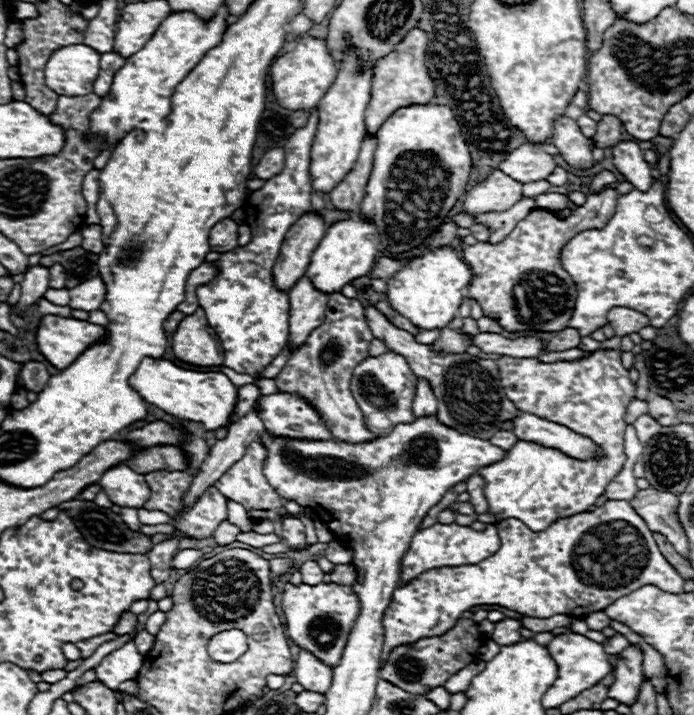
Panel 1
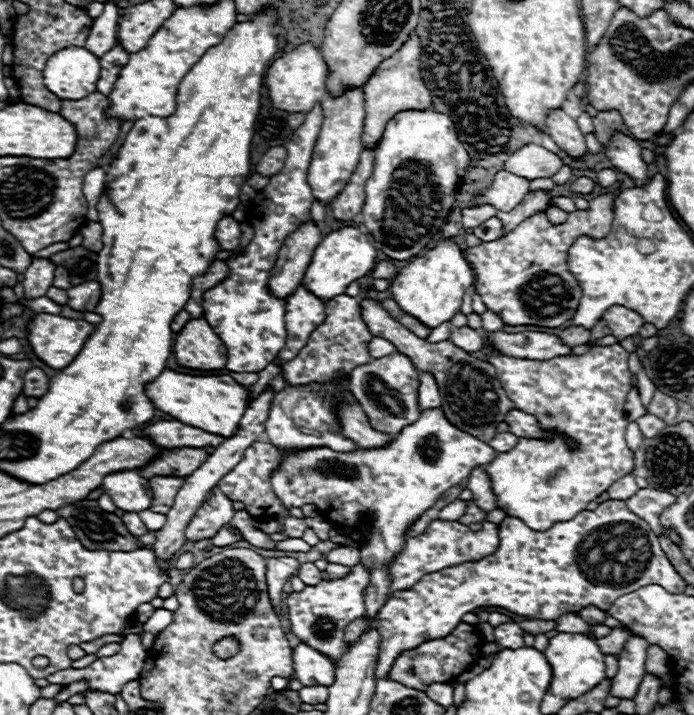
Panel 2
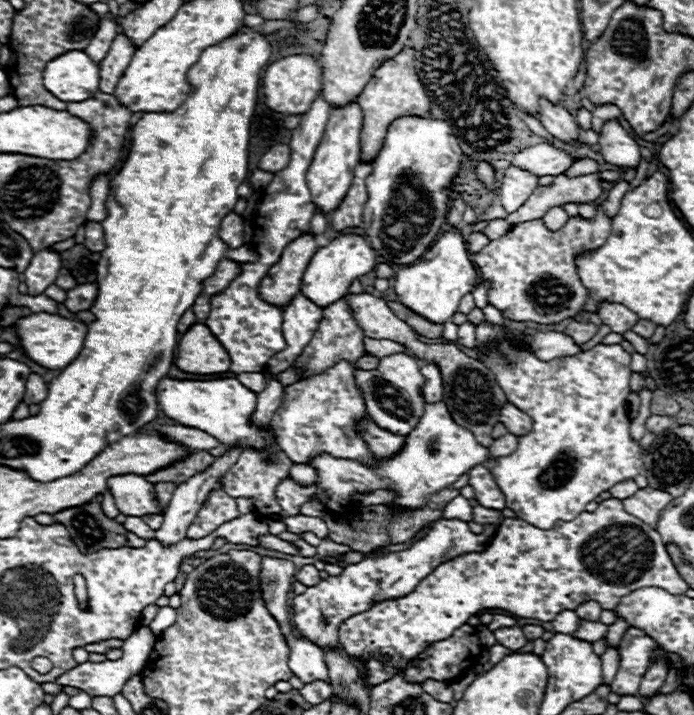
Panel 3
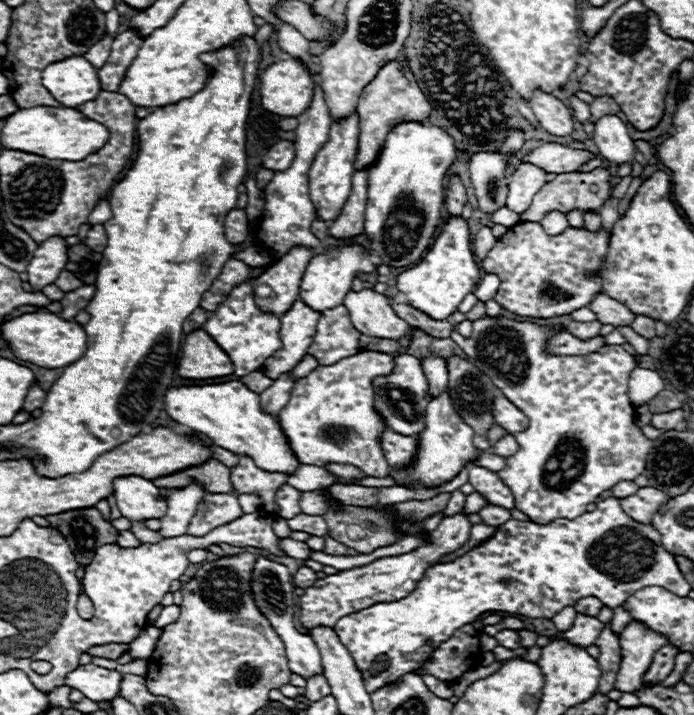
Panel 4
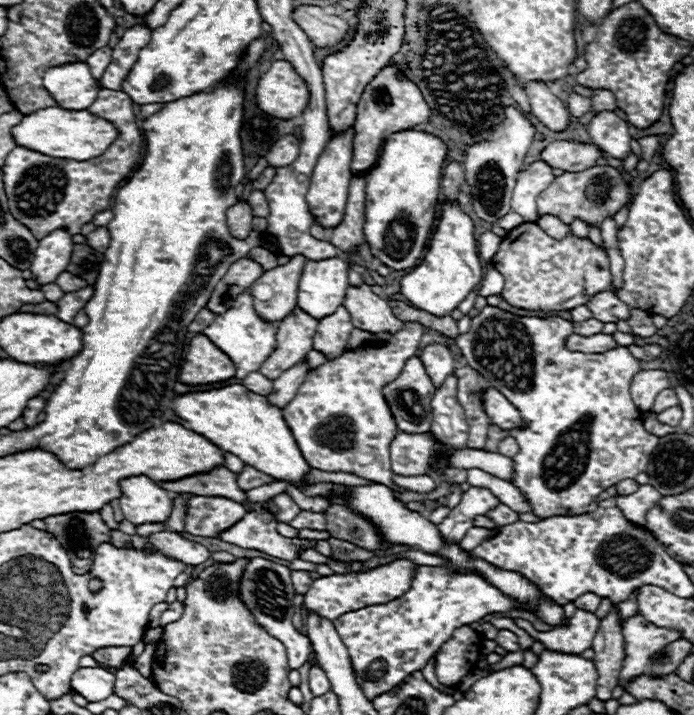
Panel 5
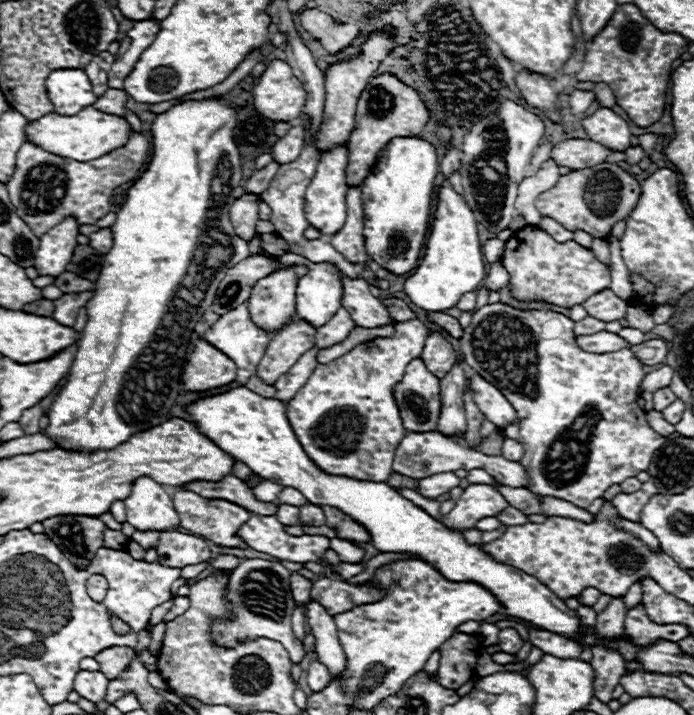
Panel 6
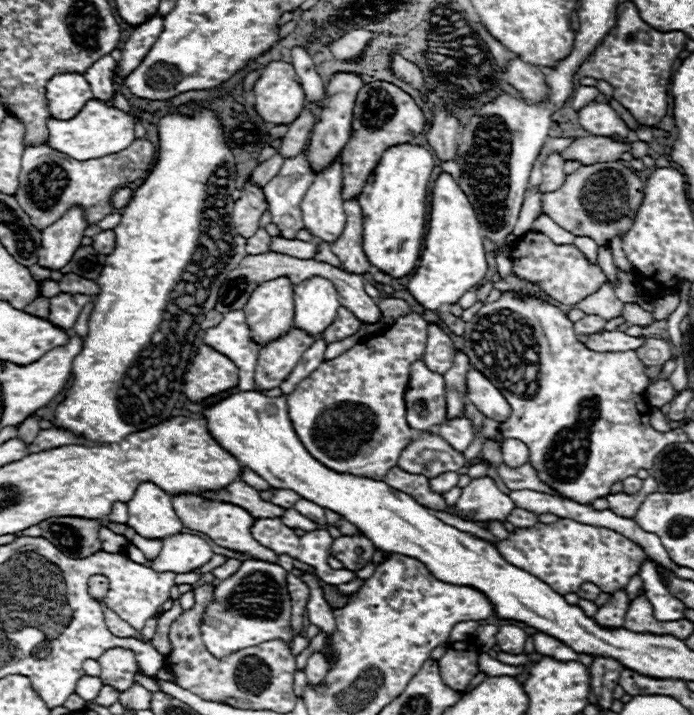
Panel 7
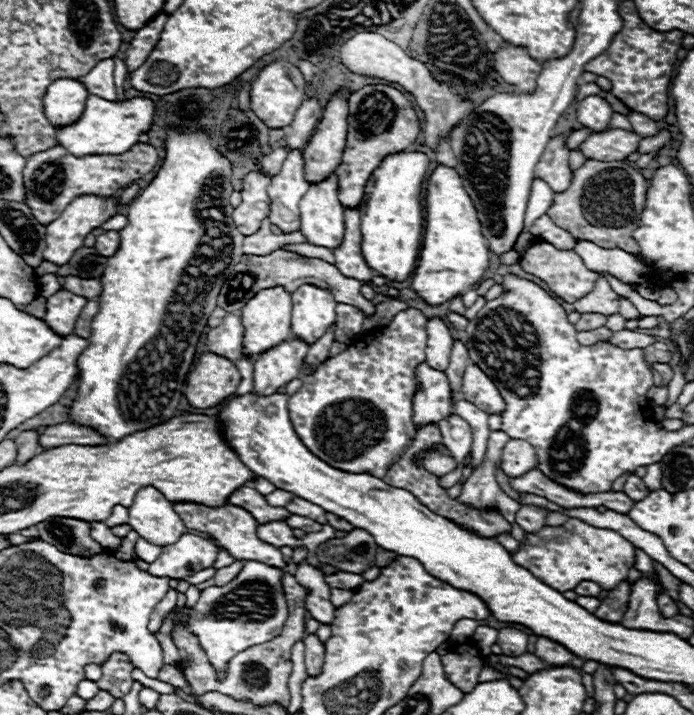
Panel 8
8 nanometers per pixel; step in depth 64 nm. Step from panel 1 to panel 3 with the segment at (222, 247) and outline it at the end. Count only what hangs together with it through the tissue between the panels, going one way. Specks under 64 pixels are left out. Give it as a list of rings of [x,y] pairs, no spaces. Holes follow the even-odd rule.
[[[230,212],[230,214],[222,220],[222,240],[224,240],[230,248],[244,246],[244,218],[238,216],[236,212]]]

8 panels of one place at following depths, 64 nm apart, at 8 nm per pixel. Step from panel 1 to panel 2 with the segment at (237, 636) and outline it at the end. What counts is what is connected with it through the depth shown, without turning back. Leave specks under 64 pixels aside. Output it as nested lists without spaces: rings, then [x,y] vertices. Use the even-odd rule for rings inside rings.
[[[226,638],[226,640],[218,642],[218,646],[216,646],[214,650],[216,650],[216,654],[218,654],[220,658],[226,658],[226,656],[230,656],[230,654],[236,654],[236,652],[238,652],[238,644],[236,644],[236,640]]]

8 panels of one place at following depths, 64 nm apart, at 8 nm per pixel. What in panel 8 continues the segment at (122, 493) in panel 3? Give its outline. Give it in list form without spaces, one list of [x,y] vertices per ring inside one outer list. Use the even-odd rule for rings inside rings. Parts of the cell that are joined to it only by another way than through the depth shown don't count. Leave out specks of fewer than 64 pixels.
[[[152,486],[138,490],[134,506],[130,506],[128,524],[144,540],[156,546],[168,546],[186,532],[186,526],[174,512],[174,506]]]

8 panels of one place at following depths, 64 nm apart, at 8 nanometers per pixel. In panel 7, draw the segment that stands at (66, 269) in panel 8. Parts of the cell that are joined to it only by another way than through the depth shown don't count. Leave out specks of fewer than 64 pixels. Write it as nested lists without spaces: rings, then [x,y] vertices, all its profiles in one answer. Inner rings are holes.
[[[80,246],[76,250],[76,254],[72,256],[72,260],[60,270],[62,274],[78,274],[82,278],[90,278],[96,280],[104,268],[106,256],[98,254],[92,246]]]

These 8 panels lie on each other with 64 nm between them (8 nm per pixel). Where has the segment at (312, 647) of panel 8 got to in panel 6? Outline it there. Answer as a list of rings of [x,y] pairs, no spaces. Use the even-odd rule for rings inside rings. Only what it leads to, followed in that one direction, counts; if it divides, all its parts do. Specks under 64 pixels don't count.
[[[312,660],[310,668],[308,668],[308,676],[306,676],[306,680],[308,680],[310,690],[314,690],[314,692],[318,692],[318,690],[326,688],[326,686],[328,686],[328,682],[330,682],[328,668],[326,668],[322,662]]]

